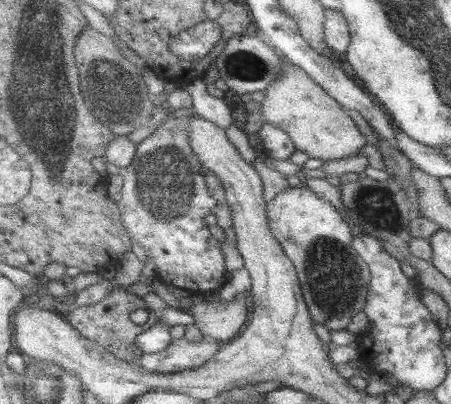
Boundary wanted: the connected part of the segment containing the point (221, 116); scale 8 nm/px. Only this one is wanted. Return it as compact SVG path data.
M202 77L194 79L187 86L187 89L194 96L192 112L205 120L217 123L217 126L224 129L233 124L234 118L231 106L222 98L211 96Z

